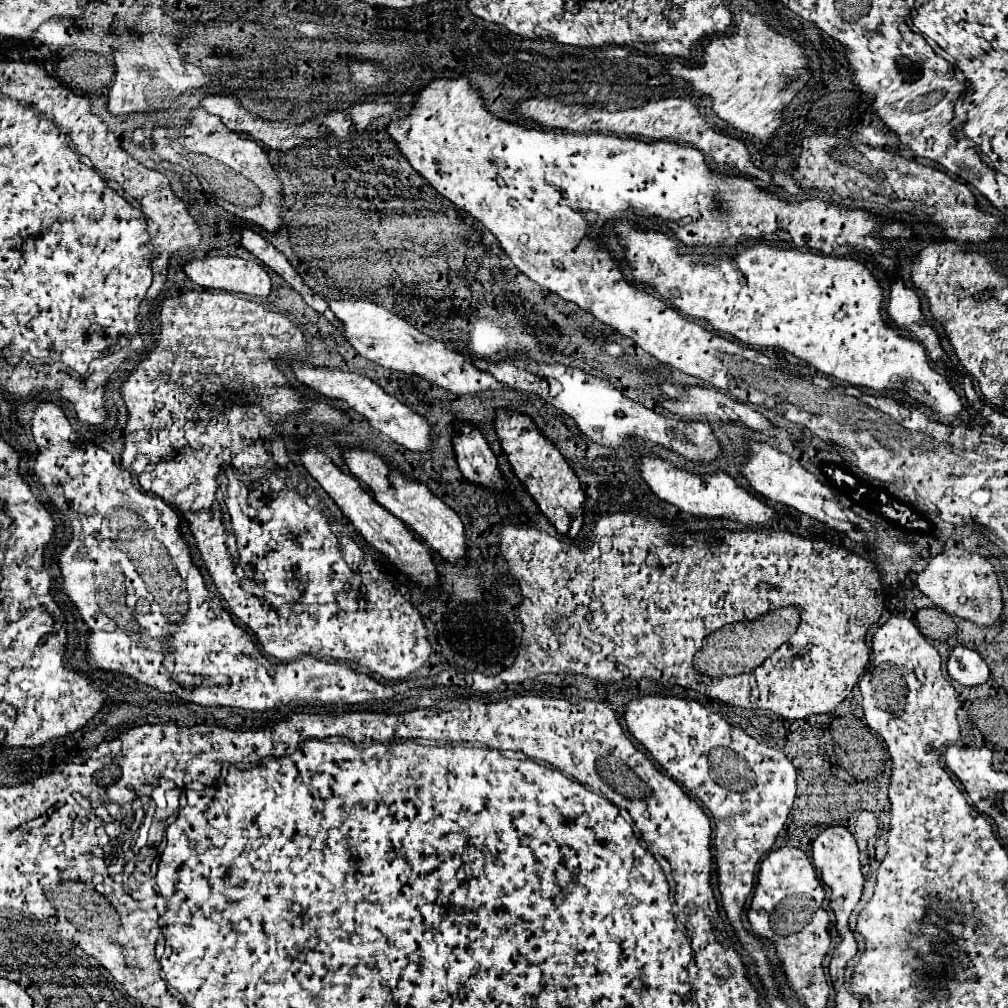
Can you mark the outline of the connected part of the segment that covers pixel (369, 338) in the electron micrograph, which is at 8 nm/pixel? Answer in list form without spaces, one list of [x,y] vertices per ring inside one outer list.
[[[326,300],[332,308],[332,312],[344,322],[342,334],[348,338],[348,342],[354,346],[354,350],[368,358],[374,364],[380,364],[382,368],[390,368],[408,376],[418,376],[428,380],[430,384],[436,384],[442,390],[448,390],[456,396],[476,396],[478,392],[494,390],[494,378],[492,374],[478,370],[474,364],[464,360],[464,356],[452,348],[446,348],[444,342],[434,340],[422,332],[418,332],[414,326],[410,326],[406,320],[402,320],[396,314],[390,314],[382,306],[376,306],[372,302],[362,300]]]

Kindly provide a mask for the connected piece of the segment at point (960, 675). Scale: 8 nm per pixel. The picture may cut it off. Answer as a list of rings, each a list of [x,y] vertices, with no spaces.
[[[956,646],[952,650],[946,668],[950,678],[962,686],[980,686],[990,678],[988,664],[978,656],[978,652],[964,646]]]

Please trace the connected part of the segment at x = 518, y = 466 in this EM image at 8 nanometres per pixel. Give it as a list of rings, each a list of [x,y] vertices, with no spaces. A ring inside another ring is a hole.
[[[498,412],[496,414],[496,432],[502,440],[502,448],[512,464],[518,480],[528,488],[544,516],[554,524],[560,536],[576,538],[584,526],[584,492],[572,468],[566,464],[562,454],[554,444],[550,444],[536,428],[536,424],[518,412]]]

